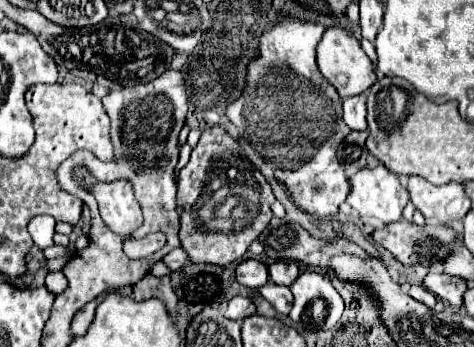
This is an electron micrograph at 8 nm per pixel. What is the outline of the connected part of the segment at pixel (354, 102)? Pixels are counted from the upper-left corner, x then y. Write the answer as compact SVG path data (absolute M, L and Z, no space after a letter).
M355 95L343 101L343 121L349 125L349 129L363 131L367 129L367 119L365 119L365 95Z

